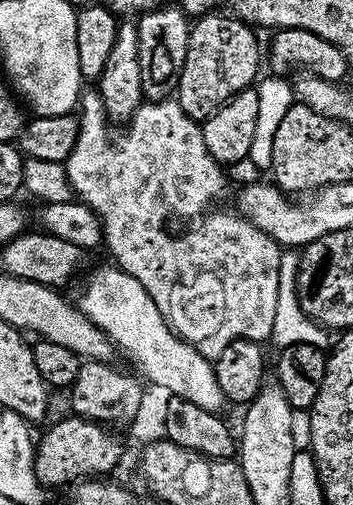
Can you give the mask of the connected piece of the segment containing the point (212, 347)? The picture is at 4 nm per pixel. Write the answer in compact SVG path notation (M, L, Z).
M88 94L80 99L75 148L71 148L69 159L63 165L72 193L90 206L101 221L104 249L109 249L114 258L110 259L147 288L147 296L155 300L166 324L204 358L217 358L231 340L250 338L264 343L272 335L275 300L279 300L279 264L283 250L276 240L232 209L207 215L186 234L165 231L169 217L179 213L181 206L187 213L197 214L205 202L219 197L225 190L226 171L207 152L198 119L187 116L176 100L145 100L129 119L127 128L117 129L105 116L101 95Z

